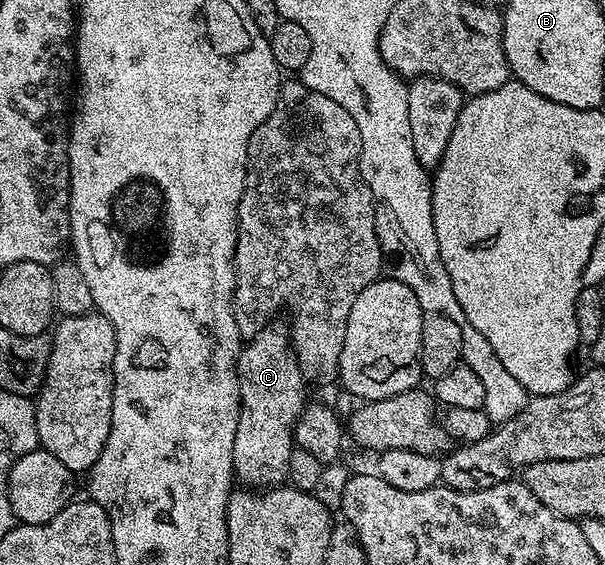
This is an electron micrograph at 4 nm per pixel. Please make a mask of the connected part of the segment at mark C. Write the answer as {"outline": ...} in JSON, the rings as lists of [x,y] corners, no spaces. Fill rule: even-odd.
{"outline":[[[270,324],[264,326],[258,334],[254,334],[241,347],[241,354],[237,357],[237,379],[239,380],[239,396],[241,397],[241,407],[239,408],[239,424],[235,428],[235,448],[233,449],[233,472],[236,481],[245,488],[272,488],[278,484],[284,483],[289,477],[289,461],[291,460],[291,452],[295,449],[293,441],[293,428],[297,424],[298,418],[301,417],[302,410],[307,405],[305,399],[305,389],[307,383],[304,376],[299,372],[299,364],[297,358],[293,355],[293,347],[289,340],[288,329],[284,325]]]}

